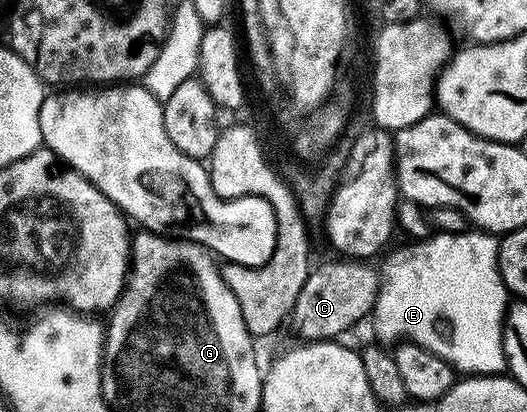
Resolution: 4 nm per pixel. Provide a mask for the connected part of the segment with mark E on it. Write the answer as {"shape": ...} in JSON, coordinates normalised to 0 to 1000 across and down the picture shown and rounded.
{"shape":[[[892,558],[871,568],[829,563],[812,583],[770,590],[770,602],[753,602],[719,650],[721,689],[715,731],[704,760],[713,823],[723,830],[774,830],[793,835],[818,859],[841,869],[869,905],[892,913],[939,913],[960,900],[954,850],[954,791],[958,752],[970,718],[951,682],[943,643],[941,570]]]}

